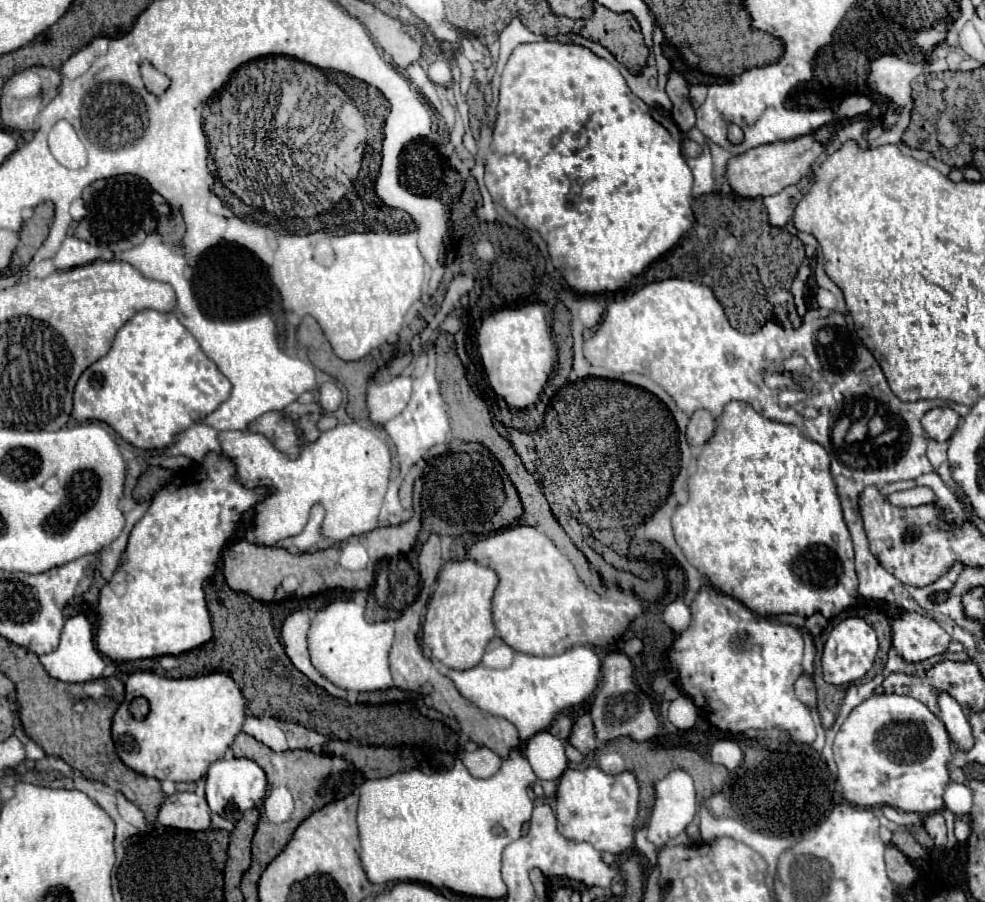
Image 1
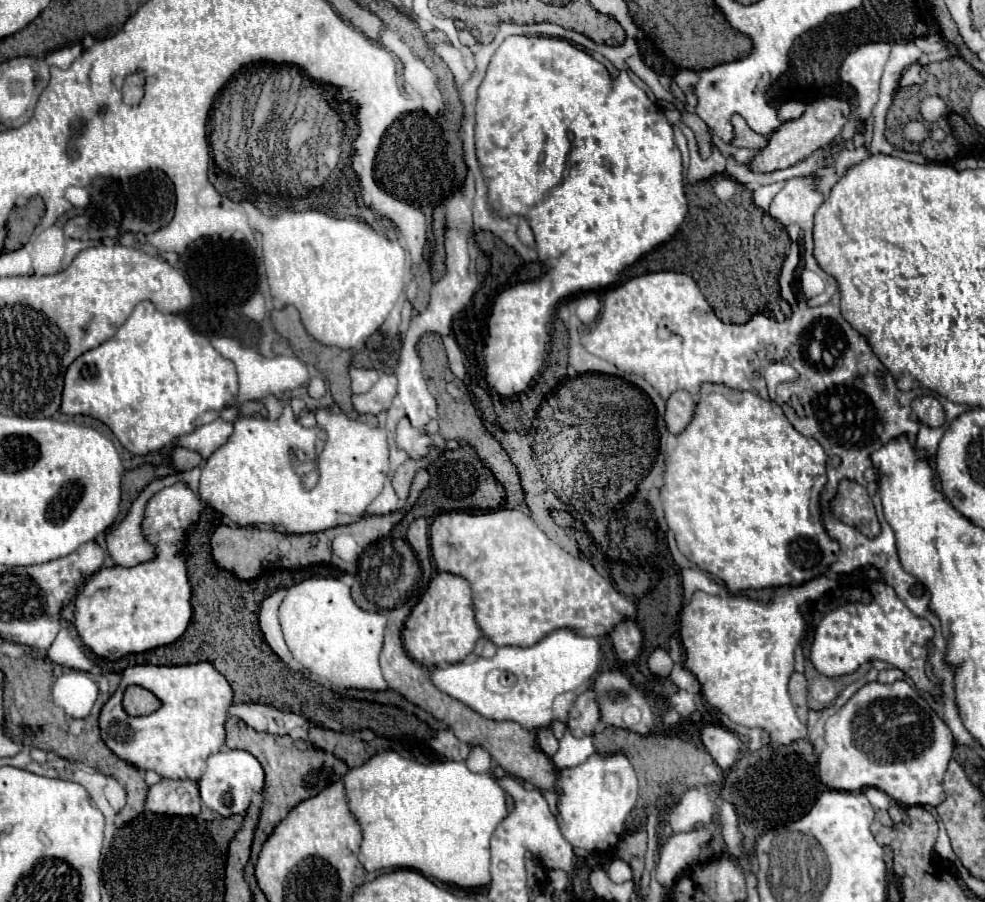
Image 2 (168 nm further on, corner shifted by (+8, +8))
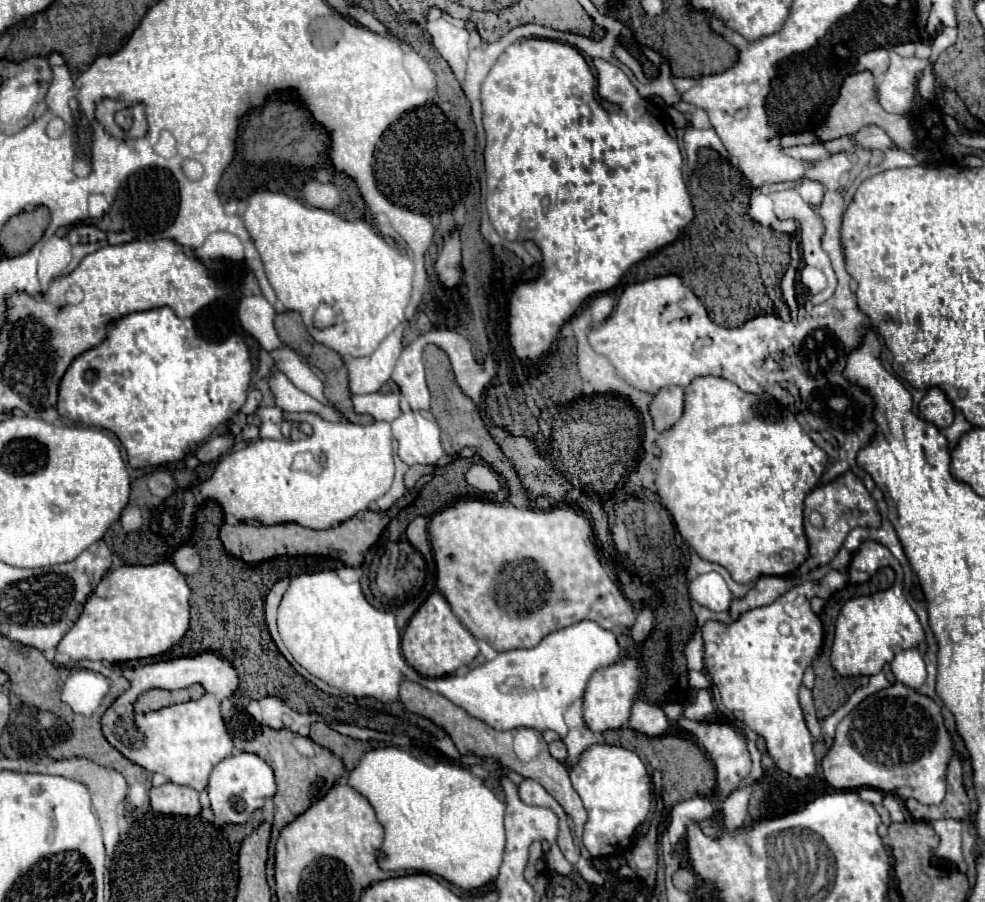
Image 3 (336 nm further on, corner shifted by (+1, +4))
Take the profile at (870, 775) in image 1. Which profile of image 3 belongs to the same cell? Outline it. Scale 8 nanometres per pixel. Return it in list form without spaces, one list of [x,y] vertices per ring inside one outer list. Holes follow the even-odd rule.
[[[894,683],[864,699],[838,727],[834,745],[822,761],[824,777],[834,789],[872,787],[900,799],[918,799],[938,805],[946,795],[946,765],[952,755],[952,739],[944,727],[940,707],[926,695]]]

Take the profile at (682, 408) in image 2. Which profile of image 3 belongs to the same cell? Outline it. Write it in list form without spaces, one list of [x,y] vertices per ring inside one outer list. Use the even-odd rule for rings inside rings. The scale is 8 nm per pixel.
[[[664,387],[658,391],[650,403],[650,417],[654,419],[656,431],[666,431],[672,427],[684,413],[684,389],[682,387]]]

